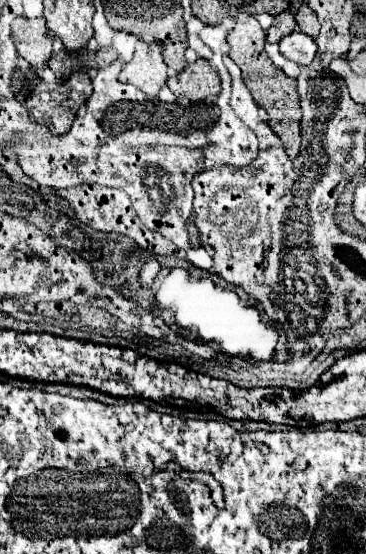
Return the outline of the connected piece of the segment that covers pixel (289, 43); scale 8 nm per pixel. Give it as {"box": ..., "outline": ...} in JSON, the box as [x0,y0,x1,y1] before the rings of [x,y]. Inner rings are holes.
{"box":[280,31,316,65],"outline":[[[292,31],[280,41],[280,53],[298,65],[310,65],[316,55],[316,43],[302,31]]]}

